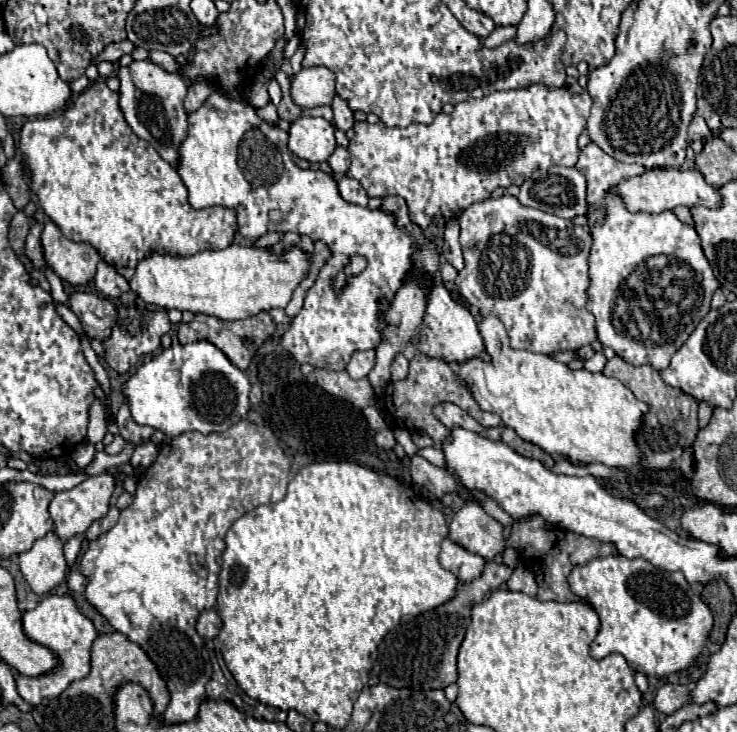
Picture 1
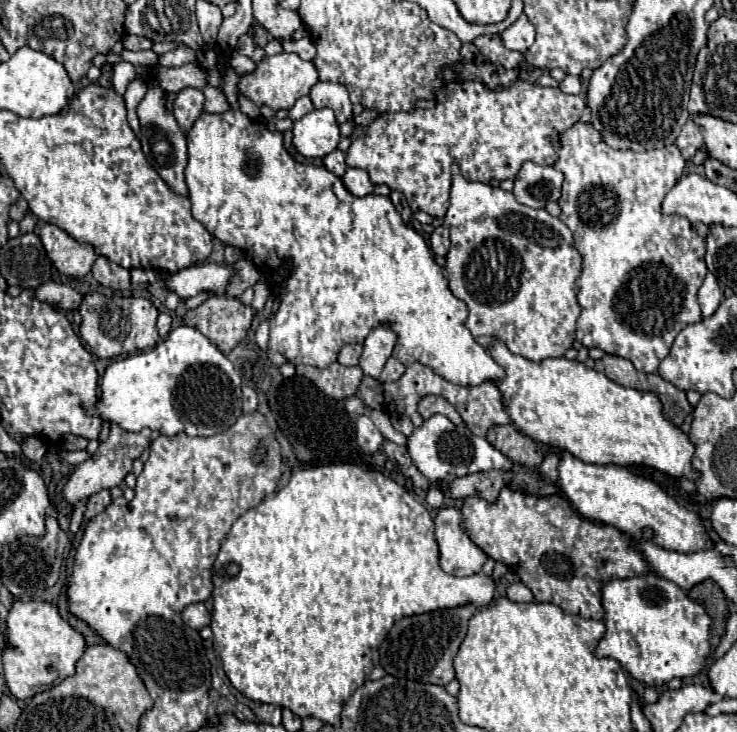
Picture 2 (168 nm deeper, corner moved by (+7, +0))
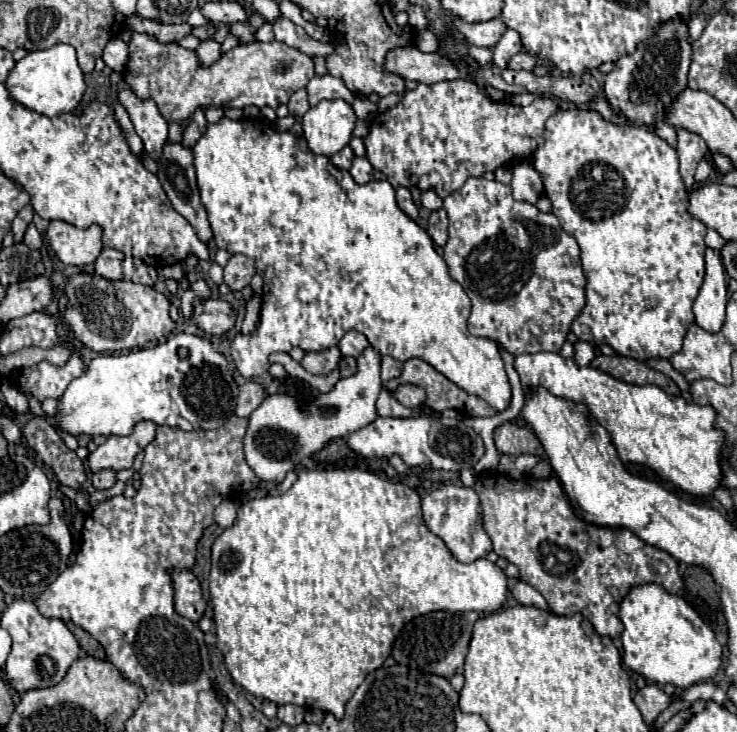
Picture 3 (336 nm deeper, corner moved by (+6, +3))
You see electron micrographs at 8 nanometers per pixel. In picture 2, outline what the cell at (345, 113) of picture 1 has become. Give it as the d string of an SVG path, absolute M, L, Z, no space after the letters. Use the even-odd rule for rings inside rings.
M317 81L311 91L309 97L315 105L315 109L323 109L323 107L331 107L337 115L337 123L345 123L353 119L353 105L349 101L349 93L341 83L323 83Z

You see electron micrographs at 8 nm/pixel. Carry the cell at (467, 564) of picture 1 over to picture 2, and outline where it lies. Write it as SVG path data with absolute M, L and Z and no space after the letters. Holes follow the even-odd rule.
M447 505L435 515L435 539L441 551L441 567L451 575L479 573L487 555L469 539L461 509Z

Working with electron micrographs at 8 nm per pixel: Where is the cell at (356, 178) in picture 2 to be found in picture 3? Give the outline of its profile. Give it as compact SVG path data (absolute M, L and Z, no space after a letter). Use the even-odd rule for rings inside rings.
M354 158L350 174L356 184L368 184L372 180L372 166L366 158Z

